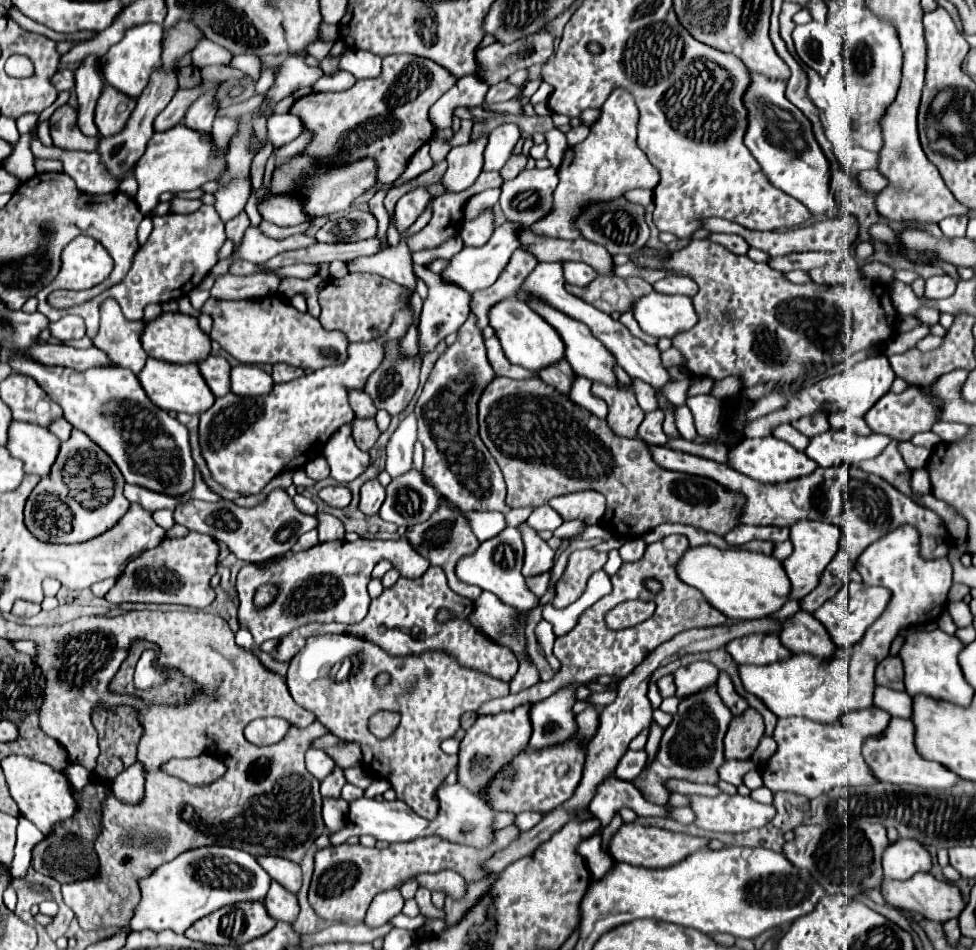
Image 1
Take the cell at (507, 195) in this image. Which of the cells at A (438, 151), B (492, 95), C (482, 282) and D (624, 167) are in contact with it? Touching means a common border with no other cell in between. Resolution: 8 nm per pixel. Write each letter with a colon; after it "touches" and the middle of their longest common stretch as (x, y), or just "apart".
A: apart
B: apart
C: touches (518, 222)
D: touches (552, 200)

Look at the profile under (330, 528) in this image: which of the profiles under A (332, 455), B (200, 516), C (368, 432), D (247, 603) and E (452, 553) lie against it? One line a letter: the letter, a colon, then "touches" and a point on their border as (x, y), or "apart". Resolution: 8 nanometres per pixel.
A: apart
B: touches (317, 521)
C: apart
D: touches (331, 540)
E: apart

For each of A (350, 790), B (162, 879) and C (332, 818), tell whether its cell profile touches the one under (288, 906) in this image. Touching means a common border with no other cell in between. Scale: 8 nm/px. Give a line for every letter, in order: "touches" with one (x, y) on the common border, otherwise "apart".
A: apart
B: touches (266, 891)
C: apart

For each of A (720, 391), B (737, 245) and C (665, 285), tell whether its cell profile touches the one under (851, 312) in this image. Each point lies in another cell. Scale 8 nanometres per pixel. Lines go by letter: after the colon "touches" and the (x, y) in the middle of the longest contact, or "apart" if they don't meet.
A: touches (734, 376)
B: touches (725, 247)
C: touches (691, 279)

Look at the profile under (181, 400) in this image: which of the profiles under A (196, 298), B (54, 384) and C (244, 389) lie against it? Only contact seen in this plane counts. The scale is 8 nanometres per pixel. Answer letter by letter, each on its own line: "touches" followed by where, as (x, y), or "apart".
A: apart
B: touches (149, 397)
C: apart

